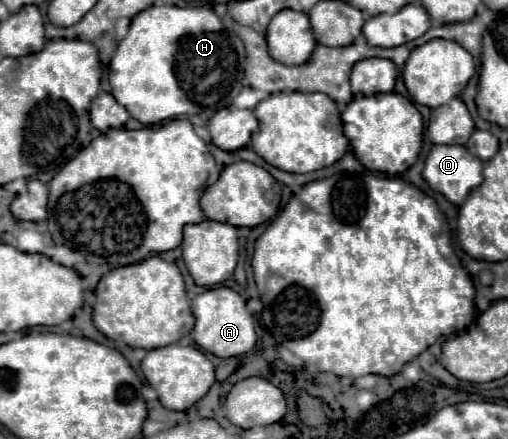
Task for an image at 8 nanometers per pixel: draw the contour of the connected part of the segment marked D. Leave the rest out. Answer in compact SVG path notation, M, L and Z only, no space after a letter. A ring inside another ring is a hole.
M433 145L425 159L423 177L453 205L461 205L473 187L481 185L483 161L461 145Z

